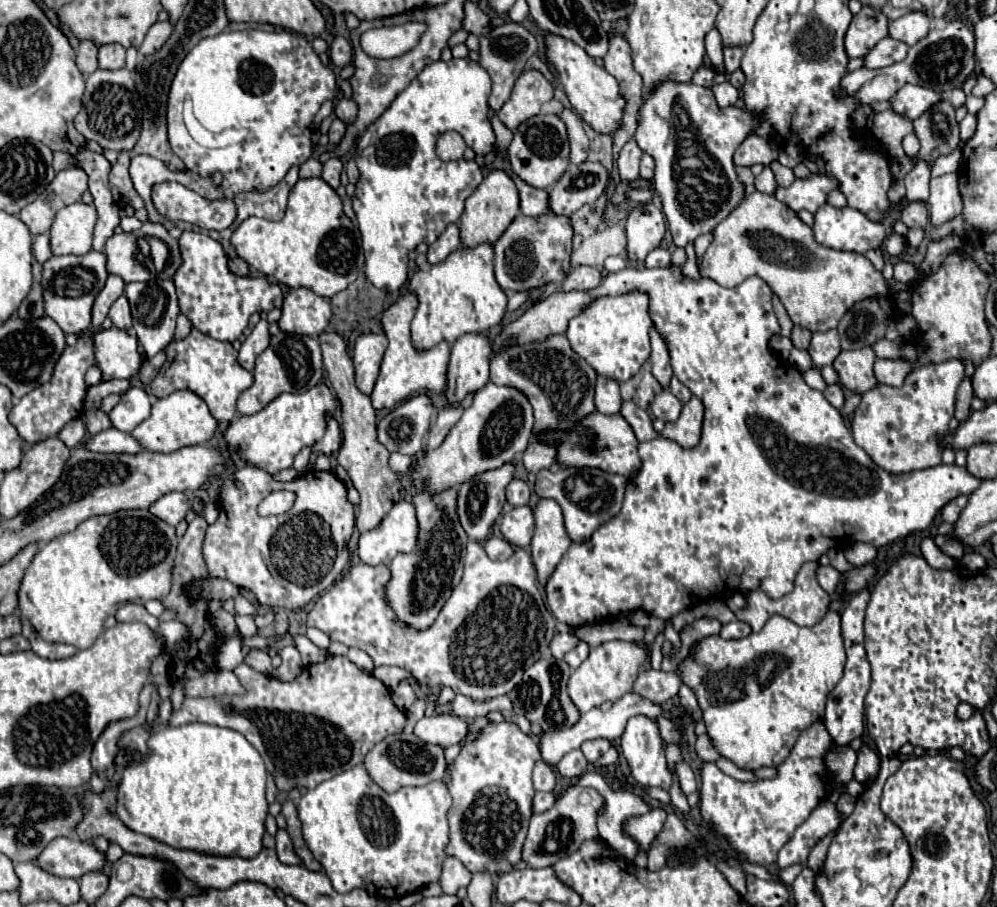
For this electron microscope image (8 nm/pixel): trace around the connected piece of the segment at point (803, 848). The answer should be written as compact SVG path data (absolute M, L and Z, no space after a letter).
M829 800L819 802L811 816L795 830L793 838L779 850L779 866L803 864L811 848L825 838L831 830L839 826L839 816L835 816L835 804Z

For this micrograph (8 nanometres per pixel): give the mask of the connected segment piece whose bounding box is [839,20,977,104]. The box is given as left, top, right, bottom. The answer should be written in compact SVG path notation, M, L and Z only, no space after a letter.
M953 20L941 30L931 30L923 40L909 48L909 54L903 62L897 62L887 68L867 70L859 68L847 76L839 84L839 94L855 98L859 104L873 104L879 100L889 100L903 84L917 84L923 88L931 88L941 94L949 94L955 88L961 88L965 80L975 72L975 34L973 28L965 20Z

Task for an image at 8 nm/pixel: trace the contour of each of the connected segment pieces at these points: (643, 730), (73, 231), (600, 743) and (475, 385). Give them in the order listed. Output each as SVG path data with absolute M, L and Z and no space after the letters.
M633 716L621 736L621 754L627 760L633 780L641 786L657 786L669 790L673 784L667 770L665 752L661 748L659 728L647 716Z
M75 202L57 212L51 226L53 254L87 254L93 242L97 212L93 206Z
M595 738L595 740L587 740L587 742L583 742L583 746L581 746L581 752L585 754L585 758L589 760L589 762L597 762L607 750L609 750L609 740L605 740L605 738Z
M463 334L451 346L447 400L457 404L469 392L481 390L489 382L491 342L487 334Z

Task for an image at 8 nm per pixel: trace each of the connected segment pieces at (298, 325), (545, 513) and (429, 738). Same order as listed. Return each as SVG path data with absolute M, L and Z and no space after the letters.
M309 288L289 290L283 300L279 328L289 334L319 336L331 320L331 304L327 298L313 294Z
M539 500L533 508L535 534L531 540L533 564L537 570L537 582L545 586L555 566L561 562L571 540L563 526L563 514L555 500Z
M435 714L435 716L421 718L415 724L413 734L419 736L427 744L439 744L441 748L447 748L451 744L461 742L467 734L467 728L469 728L467 722L457 716Z

